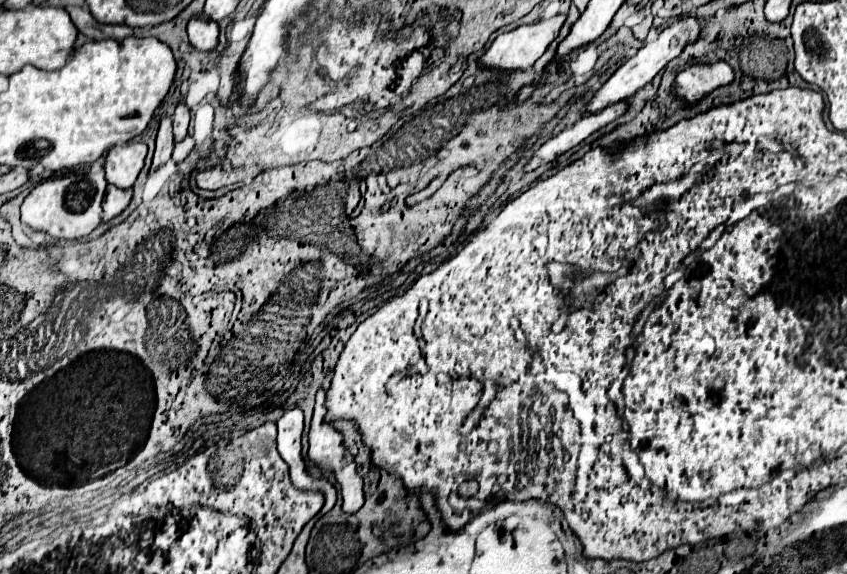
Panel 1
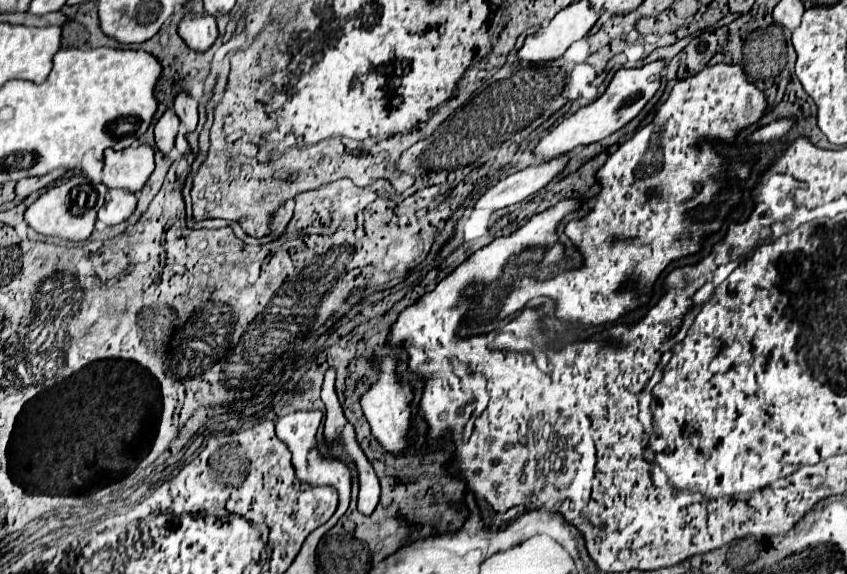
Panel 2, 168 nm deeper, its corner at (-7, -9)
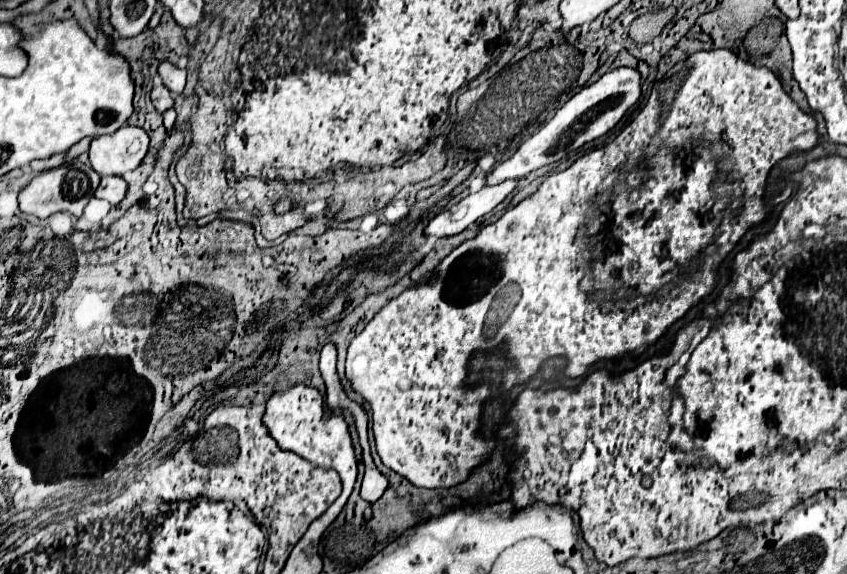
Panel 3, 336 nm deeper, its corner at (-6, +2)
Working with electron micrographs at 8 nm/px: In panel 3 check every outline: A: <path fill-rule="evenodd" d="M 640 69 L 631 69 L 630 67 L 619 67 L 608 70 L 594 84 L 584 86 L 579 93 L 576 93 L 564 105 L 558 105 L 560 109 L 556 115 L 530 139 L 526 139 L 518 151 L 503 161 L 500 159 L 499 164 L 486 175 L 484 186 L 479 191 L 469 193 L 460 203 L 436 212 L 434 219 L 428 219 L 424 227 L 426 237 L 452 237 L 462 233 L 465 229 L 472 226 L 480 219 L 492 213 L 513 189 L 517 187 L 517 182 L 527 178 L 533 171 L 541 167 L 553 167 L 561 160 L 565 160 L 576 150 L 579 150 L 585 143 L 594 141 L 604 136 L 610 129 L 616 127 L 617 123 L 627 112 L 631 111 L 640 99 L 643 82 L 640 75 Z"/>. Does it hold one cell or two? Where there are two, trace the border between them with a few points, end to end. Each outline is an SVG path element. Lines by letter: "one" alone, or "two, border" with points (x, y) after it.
A: two, border (517, 181), (507, 179), (497, 184), (484, 186)

